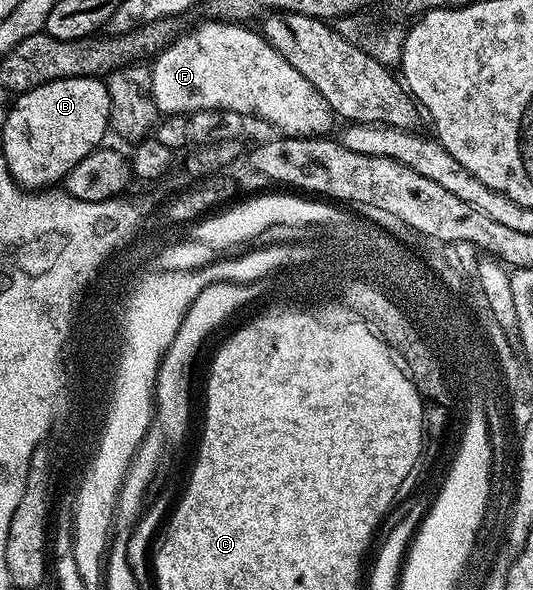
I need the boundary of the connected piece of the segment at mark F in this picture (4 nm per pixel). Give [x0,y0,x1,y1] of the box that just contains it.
[152,21,335,137]

